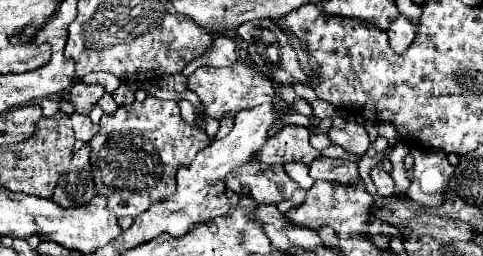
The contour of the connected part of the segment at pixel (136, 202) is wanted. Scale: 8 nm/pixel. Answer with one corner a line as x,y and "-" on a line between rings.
148,93
142,103
134,101
114,115
102,117
100,131
90,141
96,191
108,199
108,209
118,217
138,217
152,203
176,191
176,169
188,165
210,143
212,139
206,133
182,121
176,101
164,101

